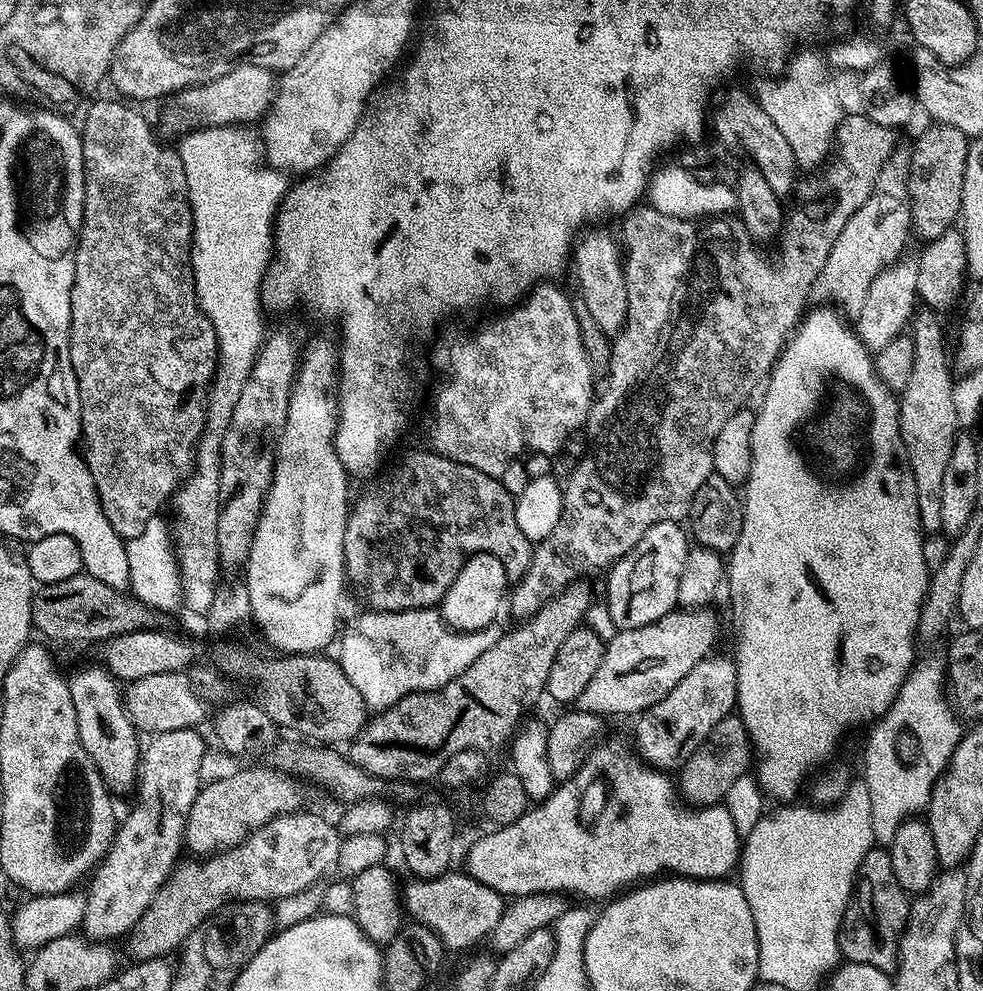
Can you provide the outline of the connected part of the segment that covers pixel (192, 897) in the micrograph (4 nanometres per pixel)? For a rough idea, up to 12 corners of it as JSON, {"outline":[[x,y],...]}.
{"outline":[[282,813],[184,860],[127,937],[175,953],[227,900],[275,902],[340,862],[342,833]]}

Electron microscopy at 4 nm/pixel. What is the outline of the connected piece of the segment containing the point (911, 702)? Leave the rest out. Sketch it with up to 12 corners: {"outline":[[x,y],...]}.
{"outline":[[921,659],[871,725],[877,845],[927,809],[960,741],[946,664]]}

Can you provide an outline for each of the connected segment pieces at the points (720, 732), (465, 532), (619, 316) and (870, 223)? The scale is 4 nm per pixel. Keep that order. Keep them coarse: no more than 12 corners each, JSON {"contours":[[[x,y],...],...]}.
{"contours":[[[729,714],[679,769],[691,805],[723,801],[752,762],[751,740]],[[431,450],[346,522],[378,612],[439,605],[490,552],[505,481]],[[593,227],[574,248],[579,299],[612,338],[628,295],[621,249]],[[893,152],[812,283],[859,314],[913,229],[909,153]]]}

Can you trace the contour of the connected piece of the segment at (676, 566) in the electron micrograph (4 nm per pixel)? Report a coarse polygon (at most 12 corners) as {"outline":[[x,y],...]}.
{"outline":[[658,522],[611,565],[608,616],[641,628],[677,607],[690,536]]}

